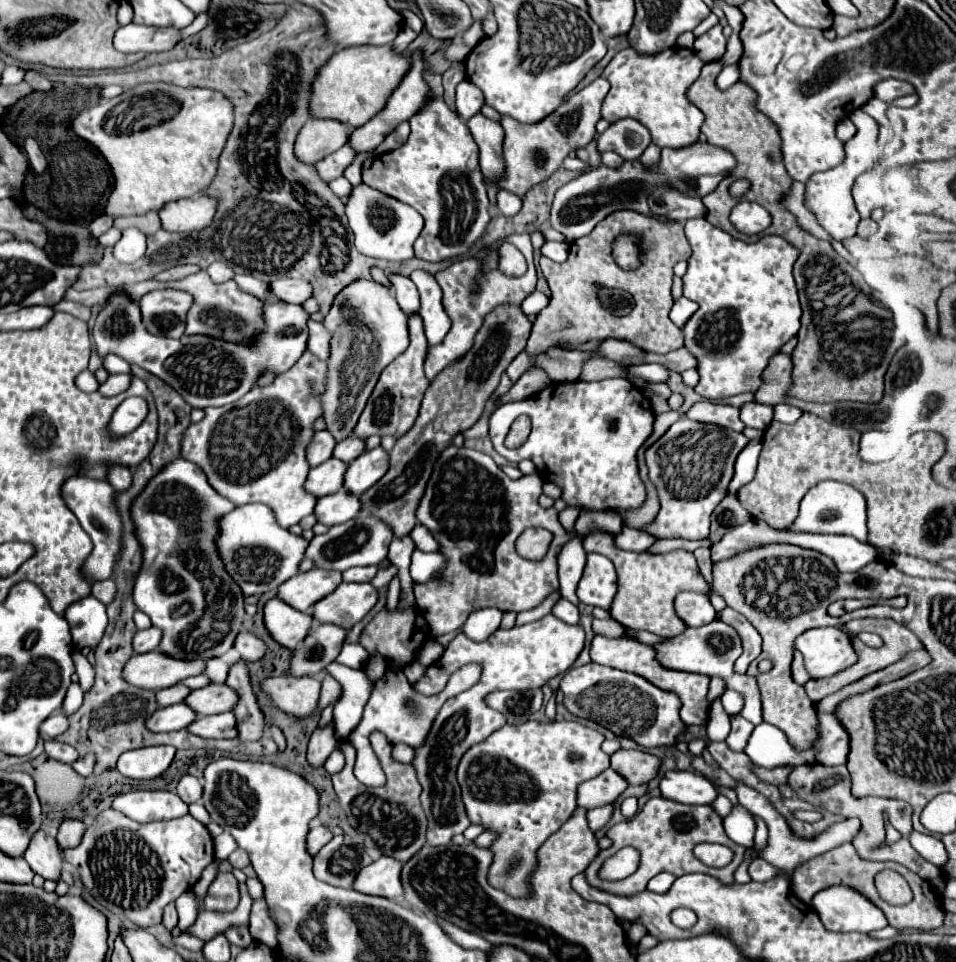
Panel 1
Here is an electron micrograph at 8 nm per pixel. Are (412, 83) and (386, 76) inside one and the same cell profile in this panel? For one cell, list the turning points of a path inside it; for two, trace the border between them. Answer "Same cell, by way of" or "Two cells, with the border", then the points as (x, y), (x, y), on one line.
Two cells, with the border (352, 129), (363, 126), (373, 116), (383, 111), (392, 91), (401, 83), (401, 80), (406, 76), (411, 67), (409, 58)

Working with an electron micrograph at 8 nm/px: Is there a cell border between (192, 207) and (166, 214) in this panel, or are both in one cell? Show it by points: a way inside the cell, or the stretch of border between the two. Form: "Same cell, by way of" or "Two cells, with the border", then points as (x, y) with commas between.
Same cell, by way of (182, 216)

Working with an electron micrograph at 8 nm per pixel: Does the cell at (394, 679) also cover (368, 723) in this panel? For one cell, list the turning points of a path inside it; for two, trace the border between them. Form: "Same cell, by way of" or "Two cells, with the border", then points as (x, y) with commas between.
Same cell, by way of (385, 705), (376, 720)

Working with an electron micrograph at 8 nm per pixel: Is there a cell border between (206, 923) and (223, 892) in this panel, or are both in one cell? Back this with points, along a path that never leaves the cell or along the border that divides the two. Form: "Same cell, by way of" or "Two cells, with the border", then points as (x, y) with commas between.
Two cells, with the border (202, 908), (209, 912), (231, 913), (236, 911), (240, 904), (240, 892), (238, 887), (239, 885)

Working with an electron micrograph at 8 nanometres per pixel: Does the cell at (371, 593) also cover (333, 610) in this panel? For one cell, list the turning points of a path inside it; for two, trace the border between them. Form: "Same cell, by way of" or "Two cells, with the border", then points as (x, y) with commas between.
Same cell, by way of (355, 608)

